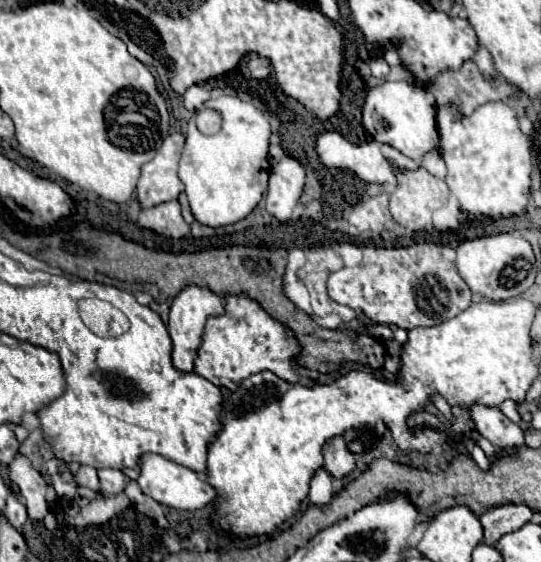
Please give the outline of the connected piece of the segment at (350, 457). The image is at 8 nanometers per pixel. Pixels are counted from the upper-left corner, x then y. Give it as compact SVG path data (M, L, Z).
M342 435L332 437L322 447L322 457L324 457L324 465L322 467L334 477L344 477L355 468L354 454L350 453L348 445L344 445L342 439L344 439Z

